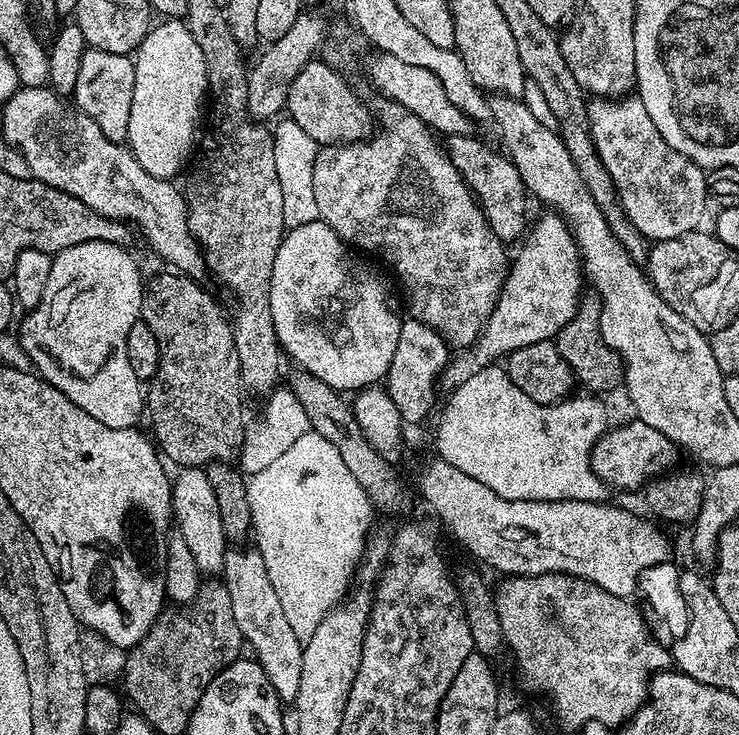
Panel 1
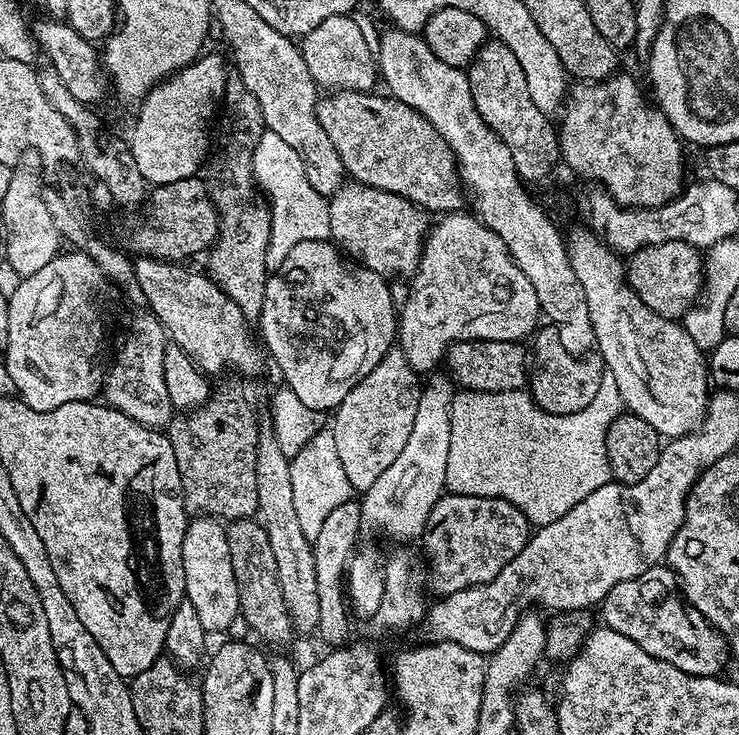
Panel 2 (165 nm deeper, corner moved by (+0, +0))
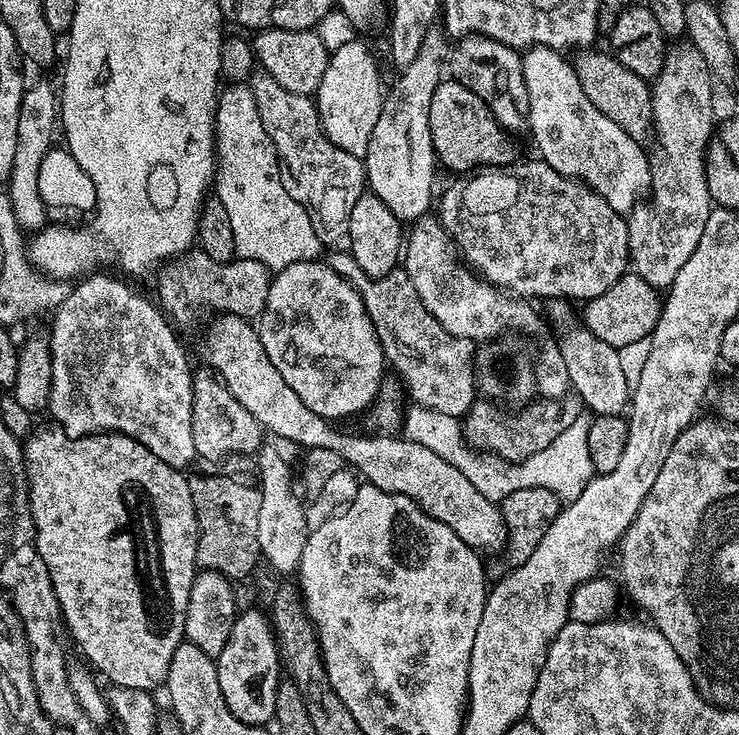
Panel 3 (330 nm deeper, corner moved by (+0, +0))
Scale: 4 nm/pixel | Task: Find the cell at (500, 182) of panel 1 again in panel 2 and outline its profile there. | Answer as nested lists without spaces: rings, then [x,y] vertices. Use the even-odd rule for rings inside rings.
[[[332,90],[316,105],[318,122],[326,130],[326,138],[334,142],[345,173],[355,183],[398,194],[432,214],[461,211],[466,192],[456,167],[456,155],[442,134],[418,110],[395,100],[391,94],[376,95],[375,91]]]

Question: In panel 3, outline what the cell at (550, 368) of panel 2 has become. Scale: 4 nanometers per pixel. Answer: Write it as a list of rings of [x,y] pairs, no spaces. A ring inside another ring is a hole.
[[[567,394],[560,400],[544,398],[540,402],[541,404],[532,402],[521,407],[520,416],[508,416],[505,420],[492,420],[493,405],[487,399],[478,398],[473,401],[462,418],[464,437],[473,448],[494,456],[501,456],[503,460],[513,462],[525,460],[538,450],[544,450],[546,446],[550,446],[550,442],[554,442],[554,438],[558,438],[562,430],[574,426],[574,422],[582,416],[580,398],[575,394]]]

